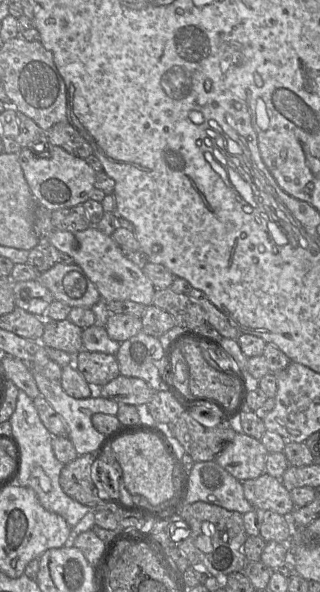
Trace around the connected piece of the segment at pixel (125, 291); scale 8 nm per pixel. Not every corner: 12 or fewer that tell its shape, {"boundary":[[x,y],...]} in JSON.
{"boundary":[[54,230],[104,302],[152,304],[156,292],[112,237]]}

